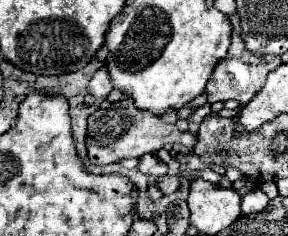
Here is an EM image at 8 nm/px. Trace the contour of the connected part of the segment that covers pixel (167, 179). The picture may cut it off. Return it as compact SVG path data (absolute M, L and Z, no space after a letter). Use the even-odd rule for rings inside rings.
M166 174L164 178L158 180L158 188L162 190L162 194L172 194L174 190L180 188L180 180L178 176L172 176L172 174Z

